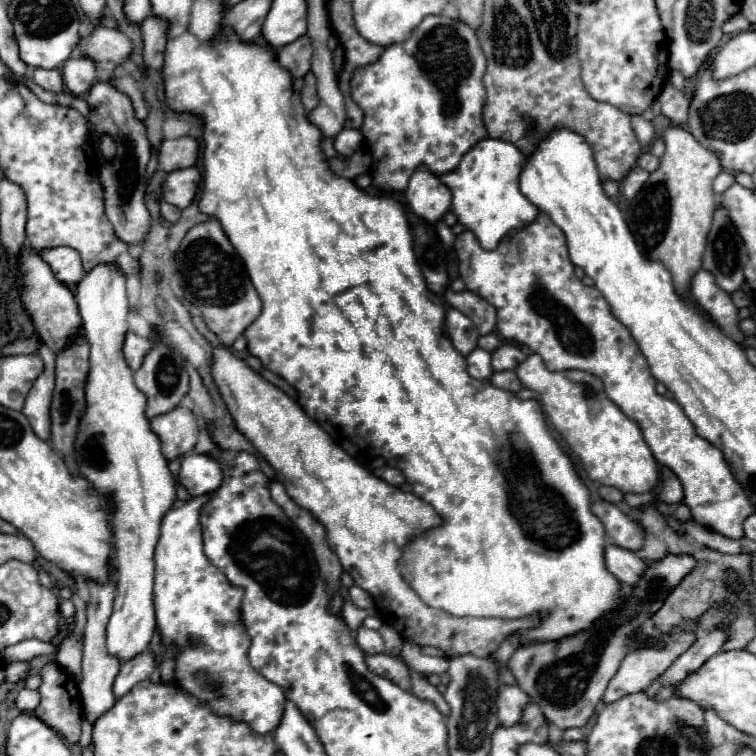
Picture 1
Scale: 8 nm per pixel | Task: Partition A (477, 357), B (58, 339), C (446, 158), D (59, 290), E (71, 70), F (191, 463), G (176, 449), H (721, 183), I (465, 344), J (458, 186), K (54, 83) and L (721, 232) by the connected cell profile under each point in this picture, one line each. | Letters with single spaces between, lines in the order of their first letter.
A
B D
C
E
F
G
H
I
J
K
L

